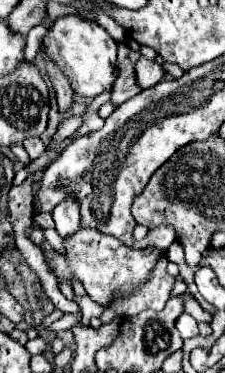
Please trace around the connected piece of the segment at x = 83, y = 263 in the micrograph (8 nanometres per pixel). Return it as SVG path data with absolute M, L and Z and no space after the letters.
M79 228L75 234L63 238L65 252L57 252L49 242L43 242L39 248L45 254L45 260L51 268L51 272L57 276L59 282L73 282L79 280L83 288L87 290L87 296L103 306L109 306L113 302L113 292L119 290L123 296L129 294L135 286L141 286L151 268L155 266L157 258L161 256L161 250L135 250L125 246L113 236L107 236L95 228Z

